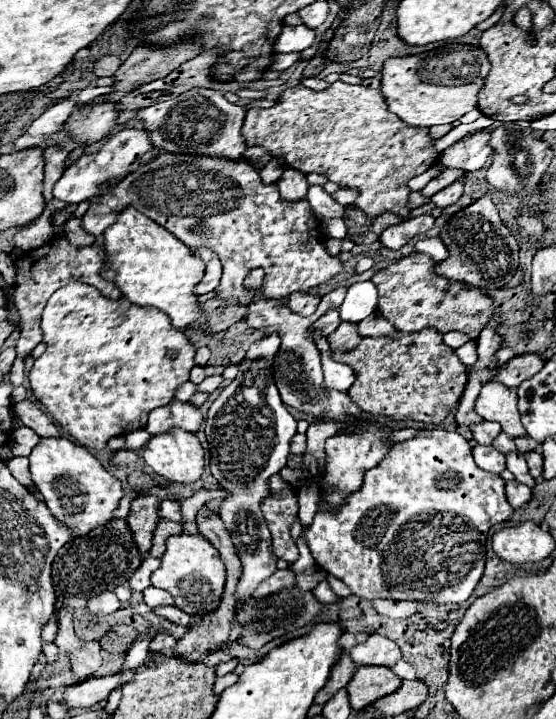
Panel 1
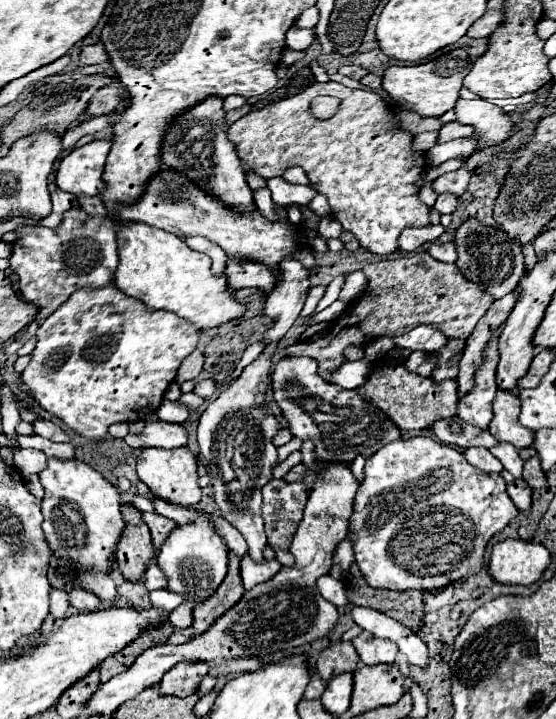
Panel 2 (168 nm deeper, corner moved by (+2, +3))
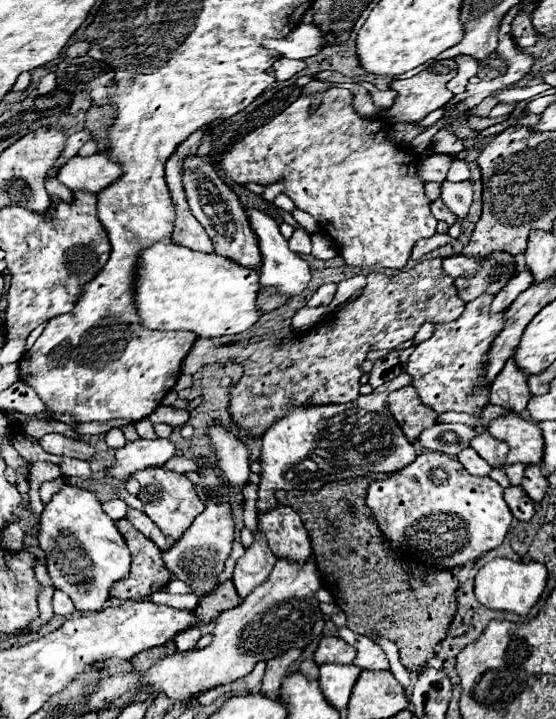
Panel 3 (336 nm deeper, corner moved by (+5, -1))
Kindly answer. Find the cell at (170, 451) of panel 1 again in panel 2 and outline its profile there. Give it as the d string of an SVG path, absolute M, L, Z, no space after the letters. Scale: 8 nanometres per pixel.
M186 446L176 448L172 452L164 452L162 448L146 448L138 456L136 474L148 486L148 490L156 498L162 498L164 502L172 502L172 504L190 508L190 506L196 506L202 498L202 492L198 486L198 474L196 474L196 458Z

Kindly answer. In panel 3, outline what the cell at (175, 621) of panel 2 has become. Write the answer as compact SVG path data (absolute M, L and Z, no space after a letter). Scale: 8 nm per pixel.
M187 628L185 632L179 632L173 640L177 644L177 650L193 650L195 642L201 638L199 628Z

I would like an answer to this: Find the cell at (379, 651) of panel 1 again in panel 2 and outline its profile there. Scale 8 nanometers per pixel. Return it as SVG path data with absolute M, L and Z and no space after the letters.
M360 632L354 640L352 640L354 648L360 654L360 662L362 664L392 664L396 654L398 654L398 646L392 640L384 640L384 638L376 638L370 632Z

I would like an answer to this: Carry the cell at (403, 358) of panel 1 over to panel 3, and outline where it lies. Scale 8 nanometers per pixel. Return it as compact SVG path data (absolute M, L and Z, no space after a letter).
M413 386L391 392L387 406L409 440L417 440L417 436L425 428L437 424L439 414L433 412L433 408L425 408L425 404L421 404L421 398L417 396L417 390Z

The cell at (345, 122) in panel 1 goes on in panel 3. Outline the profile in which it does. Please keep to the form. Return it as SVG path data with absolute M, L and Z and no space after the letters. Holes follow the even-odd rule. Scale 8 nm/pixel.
M329 88L329 90L321 92L319 98L317 98L317 94L309 94L309 96L303 94L303 96L299 96L289 108L285 108L285 110L283 110L279 116L275 116L271 122L267 122L265 126L255 128L253 132L245 134L245 136L241 136L239 140L235 140L233 144L229 144L227 150L225 150L225 154L223 154L223 160L221 160L221 170L223 170L223 174L225 174L227 178L231 178L233 182L243 184L243 186L249 184L249 182L273 184L273 182L277 182L279 178L285 178L285 180L287 180L287 188L283 190L283 194L287 194L287 196L295 202L297 208L309 212L309 214L319 222L321 230L325 230L325 232L335 240L335 244L339 246L339 254L345 258L345 264L357 266L357 268L385 266L385 268L397 270L397 268L403 268L403 266L407 264L407 260L409 260L409 256L411 256L413 244L415 244L419 238L429 238L429 236L433 236L433 234L435 234L435 226L437 226L437 220L435 220L435 216L431 216L431 210L429 210L429 204L431 204L431 202L429 202L429 200L425 198L425 194L423 194L423 180L417 176L417 162L419 162L419 158L417 158L411 150L399 148L399 144L393 144L393 142L389 140L389 128L387 128L387 124L385 124L383 118L371 118L371 120L363 118L363 116L353 108L353 94L351 94L349 90L343 90L343 88ZM313 102L321 102L321 108L319 108L315 114L309 112L309 108L311 108Z

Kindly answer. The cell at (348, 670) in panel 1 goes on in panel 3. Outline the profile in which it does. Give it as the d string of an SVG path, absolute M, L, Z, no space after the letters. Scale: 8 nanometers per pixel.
M323 636L319 640L319 648L313 656L317 666L323 664L353 664L357 652L353 646L349 646L345 640L341 638L333 638L333 636Z

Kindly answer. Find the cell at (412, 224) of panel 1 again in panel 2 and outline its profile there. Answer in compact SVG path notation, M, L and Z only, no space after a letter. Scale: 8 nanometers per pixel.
M430 224L428 228L408 228L408 232L404 232L404 236L400 236L400 250L402 252L414 252L418 250L422 244L426 242L434 242L442 236L444 226L438 224Z

